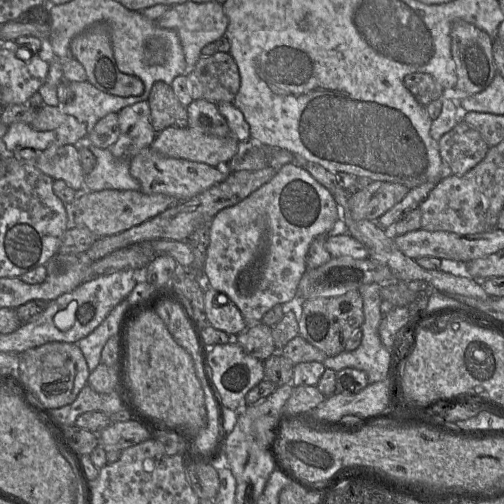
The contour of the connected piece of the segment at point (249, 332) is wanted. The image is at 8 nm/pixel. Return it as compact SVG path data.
M248 323L248 328L232 337L250 356L265 361L275 351L272 328L263 323Z

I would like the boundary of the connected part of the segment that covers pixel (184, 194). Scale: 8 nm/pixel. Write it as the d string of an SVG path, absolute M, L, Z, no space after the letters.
M151 147L142 149L129 159L129 171L145 194L163 194L177 202L185 202L215 184L225 181L229 172L224 167L212 167L205 163L193 162L164 156Z

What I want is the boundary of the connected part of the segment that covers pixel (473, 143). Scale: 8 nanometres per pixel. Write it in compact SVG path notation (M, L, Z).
M459 121L440 140L440 156L452 175L462 176L487 155L489 146L479 131L464 121Z

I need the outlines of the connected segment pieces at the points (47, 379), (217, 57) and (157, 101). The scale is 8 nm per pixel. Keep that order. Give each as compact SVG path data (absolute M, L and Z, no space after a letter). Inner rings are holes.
M48 342L18 354L13 370L17 372L17 377L29 392L48 409L71 404L81 389L87 385L90 374L82 351L75 343L67 342Z
M217 51L207 58L201 57L192 70L204 87L205 100L215 104L234 102L241 80L238 66L229 53Z
M155 82L148 97L150 121L158 134L168 127L188 127L188 114L165 82Z

